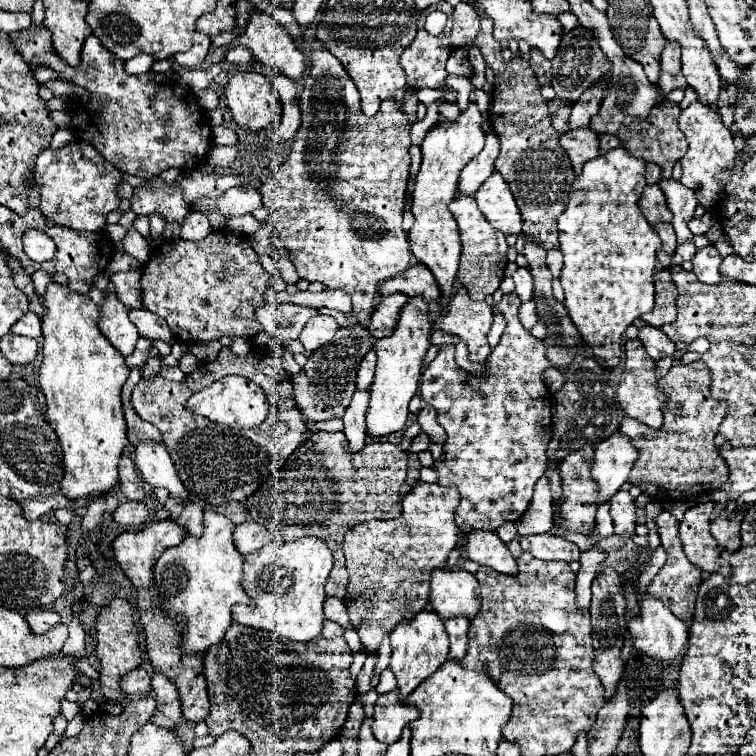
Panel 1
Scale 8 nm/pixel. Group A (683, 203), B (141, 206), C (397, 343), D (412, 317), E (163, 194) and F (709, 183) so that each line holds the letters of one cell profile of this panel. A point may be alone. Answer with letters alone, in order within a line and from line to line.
A
B E
C D
F

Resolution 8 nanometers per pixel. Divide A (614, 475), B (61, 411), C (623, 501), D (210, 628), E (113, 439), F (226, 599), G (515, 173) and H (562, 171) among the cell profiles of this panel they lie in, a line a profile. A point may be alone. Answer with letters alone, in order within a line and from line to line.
A
B E
C
D F
G H

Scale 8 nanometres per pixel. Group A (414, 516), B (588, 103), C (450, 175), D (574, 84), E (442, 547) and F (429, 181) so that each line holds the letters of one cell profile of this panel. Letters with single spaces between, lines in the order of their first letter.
A E
B
C F
D

